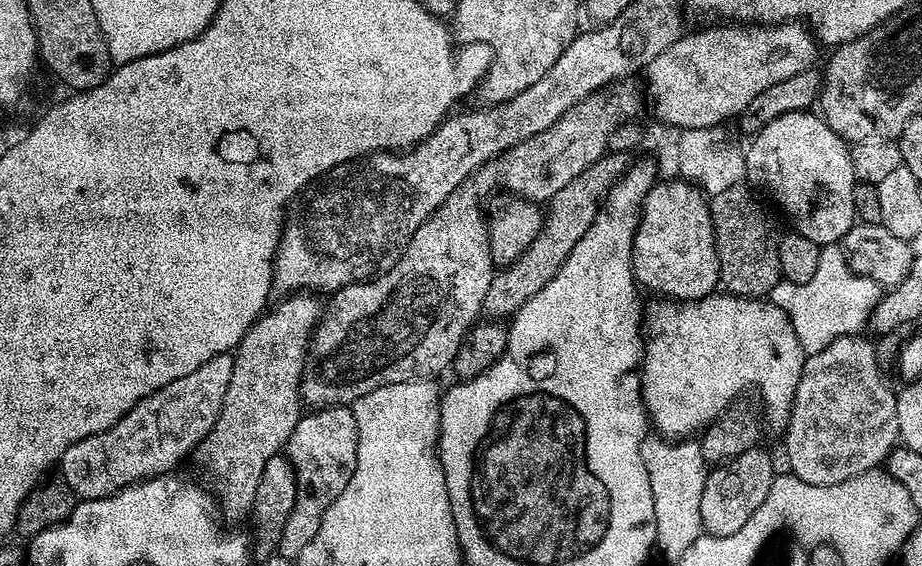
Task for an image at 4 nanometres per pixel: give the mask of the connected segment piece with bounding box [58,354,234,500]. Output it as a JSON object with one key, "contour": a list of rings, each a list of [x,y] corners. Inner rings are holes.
{"contour":[[[231,355],[210,358],[210,362],[202,362],[186,378],[178,378],[142,398],[110,430],[74,442],[74,446],[60,455],[58,465],[59,475],[70,486],[73,497],[102,498],[151,476],[171,473],[187,452],[195,453],[199,449],[214,422],[218,422],[222,398],[226,398],[226,386],[230,386],[230,374],[234,374]]]}

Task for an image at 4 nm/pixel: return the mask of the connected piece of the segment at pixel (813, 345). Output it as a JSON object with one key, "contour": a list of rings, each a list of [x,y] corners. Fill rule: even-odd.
{"contour":[[[829,244],[821,247],[818,270],[810,282],[799,284],[781,279],[770,293],[770,302],[790,318],[805,357],[810,357],[818,354],[818,350],[826,350],[826,346],[838,338],[863,333],[881,295],[881,285],[875,284],[868,276],[858,275],[849,266],[848,257],[840,244]]]}

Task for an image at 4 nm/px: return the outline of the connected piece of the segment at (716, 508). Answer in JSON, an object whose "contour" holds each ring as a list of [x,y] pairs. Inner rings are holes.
{"contour":[[[757,446],[738,454],[725,464],[717,464],[705,475],[702,486],[702,522],[704,532],[710,536],[725,536],[742,530],[742,526],[766,502],[770,486],[778,474],[772,465],[772,456]]]}

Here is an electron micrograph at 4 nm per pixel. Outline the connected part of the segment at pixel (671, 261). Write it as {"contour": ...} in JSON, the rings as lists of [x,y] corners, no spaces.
{"contour":[[[675,178],[657,184],[648,191],[644,209],[640,211],[640,225],[634,234],[632,247],[632,275],[641,289],[649,288],[664,298],[674,300],[701,300],[717,291],[720,281],[718,250],[715,228],[712,225],[709,197],[695,184]]]}

